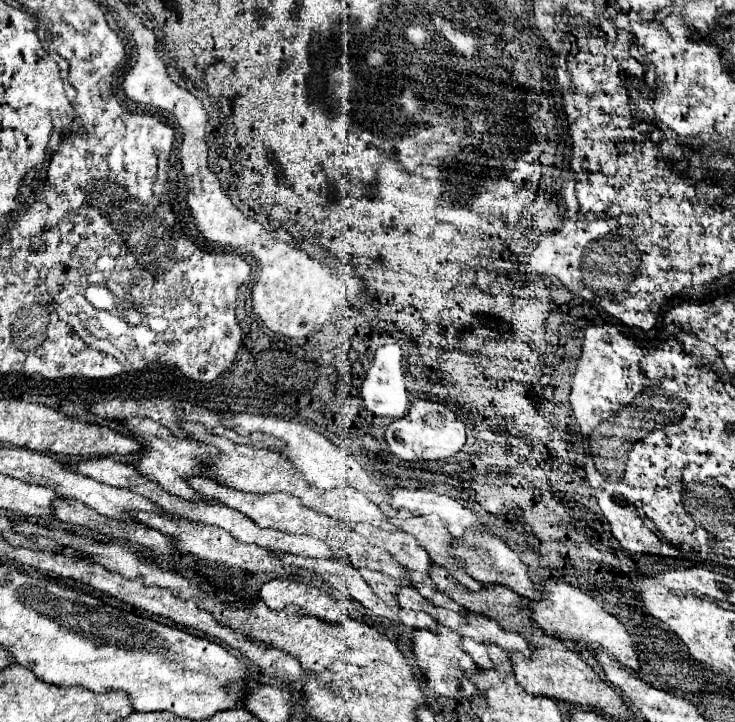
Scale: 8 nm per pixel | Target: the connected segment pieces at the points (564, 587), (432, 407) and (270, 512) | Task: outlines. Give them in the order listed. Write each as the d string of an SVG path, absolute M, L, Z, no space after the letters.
M544 580L542 586L542 598L540 600L532 600L528 606L532 610L532 618L536 620L536 624L550 636L558 636L560 640L578 640L584 642L588 648L598 648L608 652L612 658L616 658L620 664L632 668L634 672L638 672L638 656L636 656L636 648L632 638L626 634L624 624L608 614L594 598L586 596L584 592L580 592L578 588L566 584L566 582L554 582L554 580Z
M416 400L404 418L392 420L386 426L384 438L390 452L396 454L398 458L412 460L412 462L414 460L432 462L432 460L446 460L458 454L466 444L466 428L462 420L458 420L456 414L448 410L444 404L432 402L432 400Z
M194 476L194 478L186 478L186 482L202 496L208 498L216 498L218 502L242 512L244 516L248 516L252 522L256 522L260 528L276 528L276 530L284 530L288 534L304 534L304 506L292 496L292 494L284 494L284 492L272 492L272 494L248 494L248 492L240 492L234 488L224 488L222 484L216 484L210 478L204 476Z

